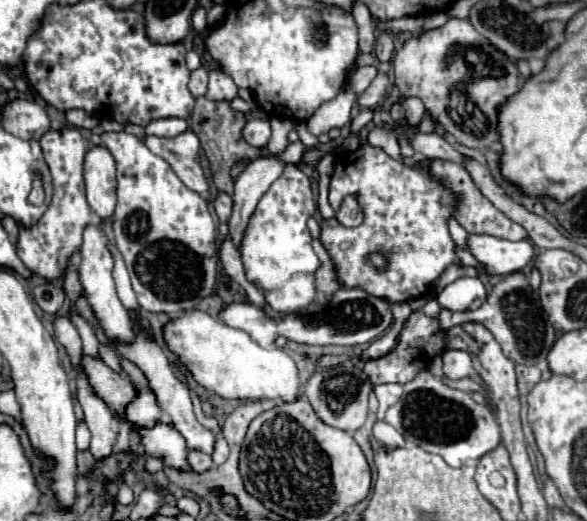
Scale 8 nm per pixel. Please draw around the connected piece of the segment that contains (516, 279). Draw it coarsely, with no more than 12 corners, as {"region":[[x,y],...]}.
{"region":[[522,273],[494,285],[480,309],[440,311],[440,329],[482,323],[504,355],[536,365],[554,327]]}

